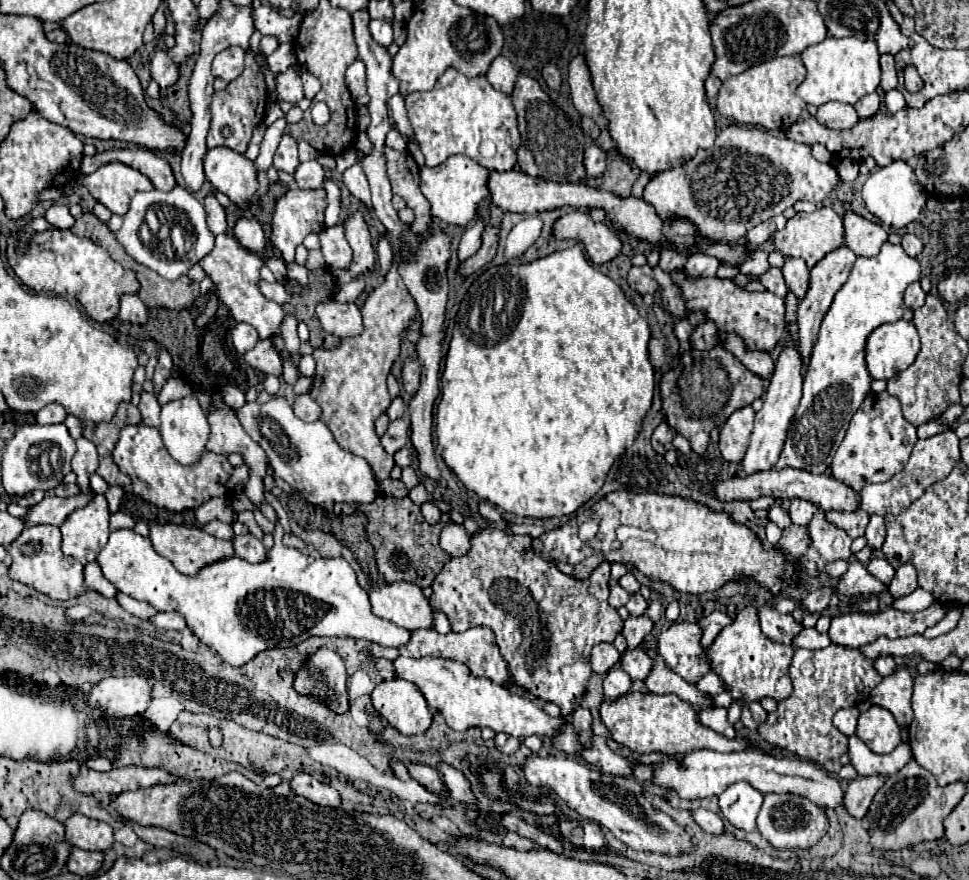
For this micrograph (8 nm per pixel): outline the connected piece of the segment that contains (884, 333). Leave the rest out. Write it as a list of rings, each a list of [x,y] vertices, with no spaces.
[[[897,320],[875,328],[865,344],[867,372],[875,380],[889,380],[909,368],[919,352],[919,336],[913,322]]]

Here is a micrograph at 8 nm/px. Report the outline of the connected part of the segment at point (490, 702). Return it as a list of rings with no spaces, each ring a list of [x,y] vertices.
[[[397,656],[393,660],[395,666],[395,676],[403,678],[407,682],[413,682],[419,692],[425,696],[427,706],[433,710],[439,710],[445,716],[447,726],[451,726],[453,730],[467,730],[467,728],[491,728],[495,732],[505,732],[509,736],[515,738],[525,738],[531,734],[537,736],[553,736],[555,746],[559,750],[563,750],[565,754],[581,754],[587,762],[601,766],[603,772],[613,774],[613,776],[627,776],[631,774],[631,766],[629,762],[615,754],[613,750],[609,750],[609,746],[605,744],[605,740],[601,736],[593,738],[593,746],[589,748],[581,748],[577,738],[575,738],[575,730],[571,724],[563,722],[563,718],[551,718],[549,714],[545,714],[543,708],[539,708],[533,700],[525,698],[523,694],[517,694],[513,690],[509,690],[507,686],[499,686],[495,682],[491,682],[489,678],[477,678],[469,672],[469,668],[457,660],[443,660],[443,658],[433,658],[433,656],[425,656],[425,658],[411,658],[411,656]]]

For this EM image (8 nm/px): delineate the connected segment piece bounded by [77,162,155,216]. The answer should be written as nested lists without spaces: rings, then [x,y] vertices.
[[[109,162],[93,174],[81,174],[77,184],[85,186],[97,202],[119,216],[129,210],[129,202],[137,192],[155,188],[145,174],[121,162]]]

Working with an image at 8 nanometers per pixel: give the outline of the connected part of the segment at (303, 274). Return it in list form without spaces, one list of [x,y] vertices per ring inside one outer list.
[[[289,264],[287,266],[287,276],[305,286],[307,284],[307,276],[309,276],[309,270],[305,266],[299,266],[299,264]]]

